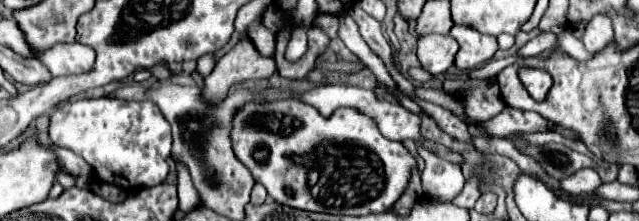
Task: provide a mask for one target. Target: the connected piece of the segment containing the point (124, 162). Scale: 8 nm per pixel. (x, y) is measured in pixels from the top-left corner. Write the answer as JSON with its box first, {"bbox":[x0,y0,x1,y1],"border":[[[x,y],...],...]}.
{"bbox":[49,97,171,191],"border":[[[85,97],[85,99],[73,99],[67,103],[61,103],[51,113],[49,139],[57,147],[65,147],[81,155],[95,169],[95,177],[99,177],[99,181],[121,185],[121,189],[127,189],[127,191],[163,183],[163,179],[169,173],[167,159],[171,153],[171,125],[153,101],[135,103],[135,101],[111,99],[111,97],[103,97],[103,99]]]}

